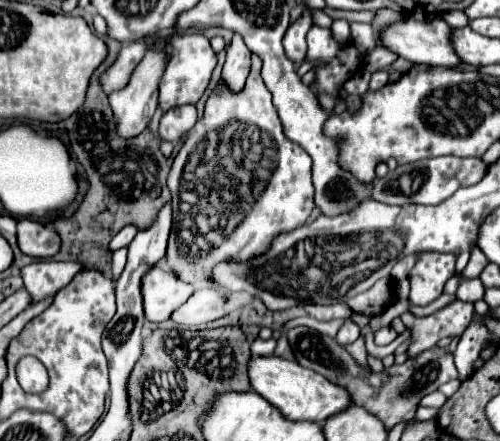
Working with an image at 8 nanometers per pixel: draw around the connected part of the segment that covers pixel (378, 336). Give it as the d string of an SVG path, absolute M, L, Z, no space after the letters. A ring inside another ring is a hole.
M389 326L389 328L381 328L379 332L375 332L375 344L377 346L385 346L389 342L393 342L397 338L397 332Z

